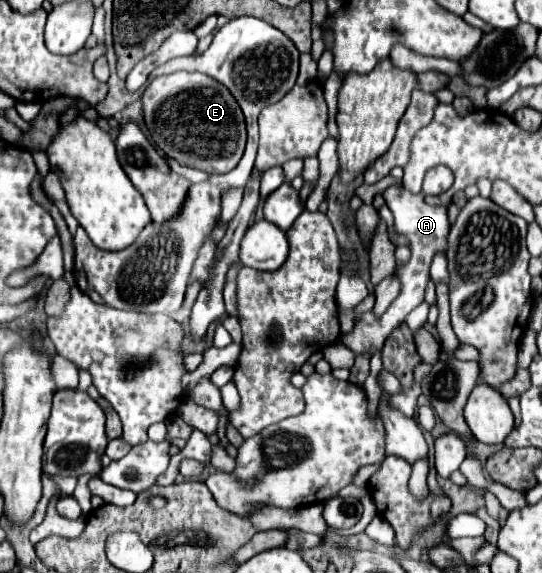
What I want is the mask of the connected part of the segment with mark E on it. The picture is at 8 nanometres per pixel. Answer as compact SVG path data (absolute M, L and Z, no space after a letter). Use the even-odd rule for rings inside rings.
M177 71L149 81L143 97L145 125L153 143L185 167L207 173L229 173L245 149L245 119L235 97L209 75Z

